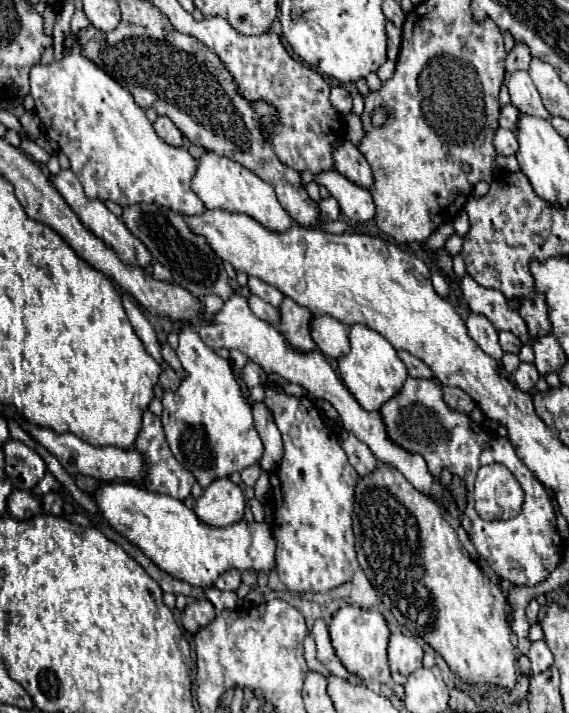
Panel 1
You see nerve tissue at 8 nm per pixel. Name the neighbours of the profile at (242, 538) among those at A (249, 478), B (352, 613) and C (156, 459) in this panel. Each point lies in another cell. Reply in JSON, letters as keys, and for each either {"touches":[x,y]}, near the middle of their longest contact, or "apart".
{"A":"apart","B":"apart","C":{"touches":[161,493]}}

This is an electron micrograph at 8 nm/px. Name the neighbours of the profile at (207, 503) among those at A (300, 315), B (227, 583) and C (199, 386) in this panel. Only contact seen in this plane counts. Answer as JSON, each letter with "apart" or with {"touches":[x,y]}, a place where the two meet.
{"A":"apart","B":"apart","C":{"touches":[214,480]}}

